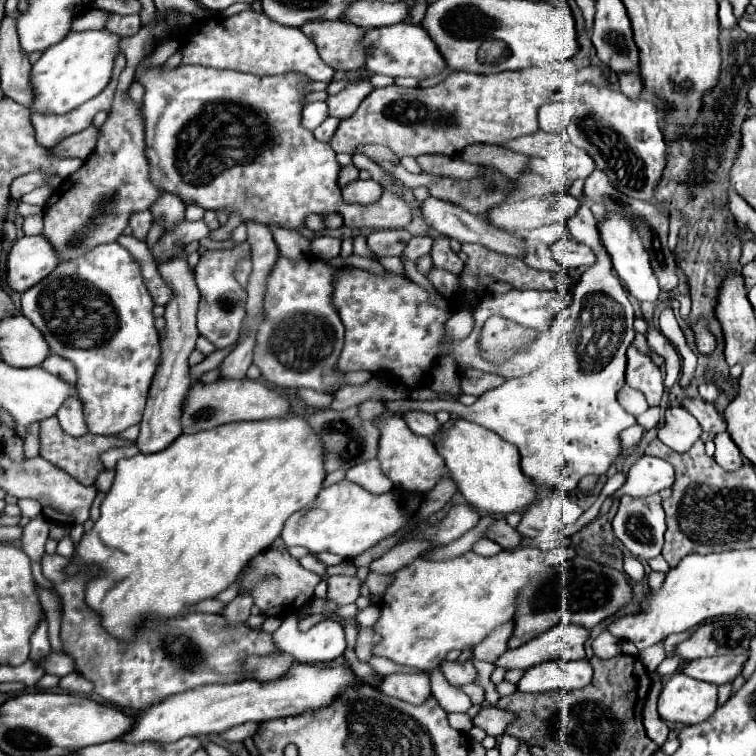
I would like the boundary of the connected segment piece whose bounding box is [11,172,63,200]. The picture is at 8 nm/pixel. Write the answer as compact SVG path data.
M31 172L31 174L25 174L25 176L19 176L11 182L11 198L19 200L23 194L35 190L41 182L51 182L55 188L63 182L59 176L45 176L41 172Z

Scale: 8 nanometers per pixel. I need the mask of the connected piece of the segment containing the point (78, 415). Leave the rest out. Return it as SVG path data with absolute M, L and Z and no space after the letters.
M77 400L65 402L65 406L57 412L57 420L59 420L63 432L67 432L73 438L81 438L89 432L85 418L83 418L83 406Z

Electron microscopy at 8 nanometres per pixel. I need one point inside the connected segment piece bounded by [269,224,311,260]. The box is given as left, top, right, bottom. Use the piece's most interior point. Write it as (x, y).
(291, 244)

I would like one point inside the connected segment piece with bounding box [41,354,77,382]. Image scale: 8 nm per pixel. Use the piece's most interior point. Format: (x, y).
(55, 364)

